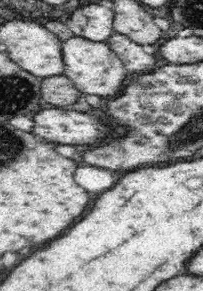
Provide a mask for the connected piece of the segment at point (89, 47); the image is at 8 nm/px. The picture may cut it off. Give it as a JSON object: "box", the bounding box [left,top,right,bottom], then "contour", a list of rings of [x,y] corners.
{"box":[61,36,128,98],"contour":[[[71,36],[61,42],[64,74],[71,79],[75,87],[84,95],[97,95],[99,98],[115,97],[123,89],[123,80],[128,71],[118,55],[107,42],[91,41],[81,36]]]}

